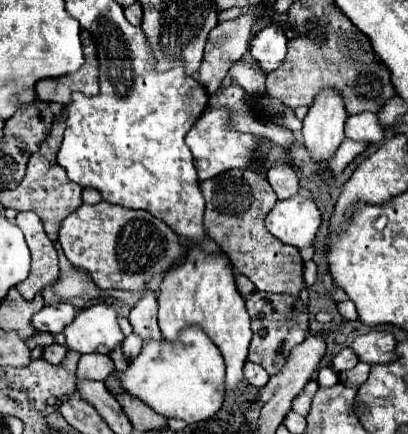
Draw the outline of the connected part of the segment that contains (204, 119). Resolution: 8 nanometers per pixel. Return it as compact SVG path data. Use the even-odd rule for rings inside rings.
M211 109L203 111L203 115L197 119L197 123L191 127L191 131L185 137L185 143L189 145L195 165L197 165L197 177L199 181L213 179L215 175L229 171L229 169L247 169L253 163L253 153L257 147L257 137L247 133L235 133L227 127L227 109Z

